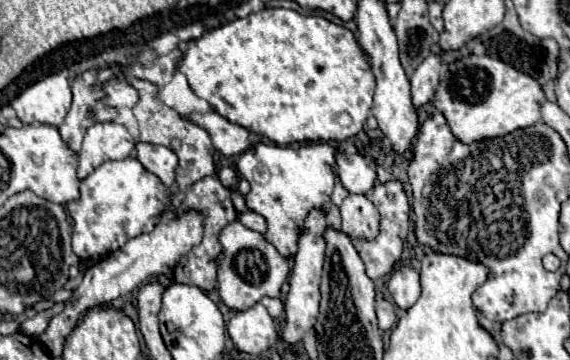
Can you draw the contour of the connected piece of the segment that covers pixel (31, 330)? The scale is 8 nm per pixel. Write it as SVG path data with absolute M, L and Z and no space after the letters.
M58 303L58 305L56 305L54 309L50 309L50 311L42 311L42 313L30 317L30 319L24 319L24 321L18 325L18 331L24 333L24 335L28 335L28 337L40 337L40 335L46 331L50 319L52 319L54 315L62 313L62 311L64 311L64 303Z

